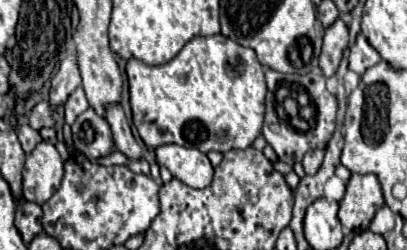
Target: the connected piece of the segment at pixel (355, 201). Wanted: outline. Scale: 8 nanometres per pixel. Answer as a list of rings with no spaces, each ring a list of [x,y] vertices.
[[[352,174],[346,186],[346,196],[340,202],[338,218],[344,232],[362,232],[370,226],[378,208],[384,206],[380,182],[374,174]]]

